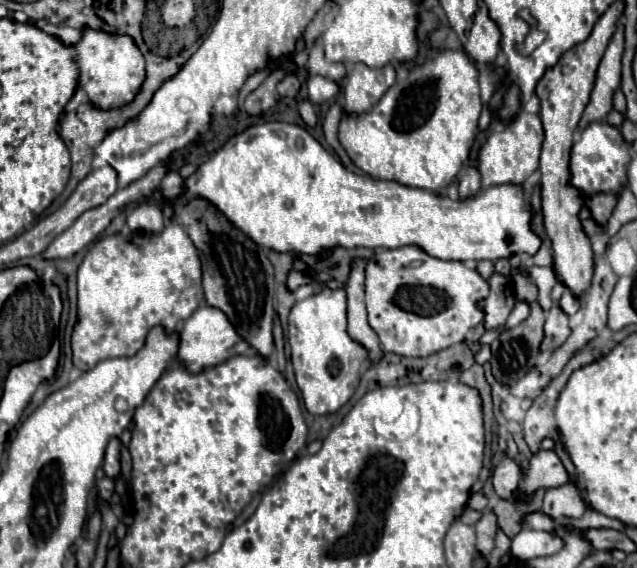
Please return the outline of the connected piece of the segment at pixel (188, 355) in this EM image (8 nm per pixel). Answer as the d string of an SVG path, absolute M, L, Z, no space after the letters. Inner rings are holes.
M206 303L201 305L178 330L178 354L176 358L188 372L202 372L226 362L238 354L254 354L254 350L234 332L234 326L228 322L226 314L210 308Z

